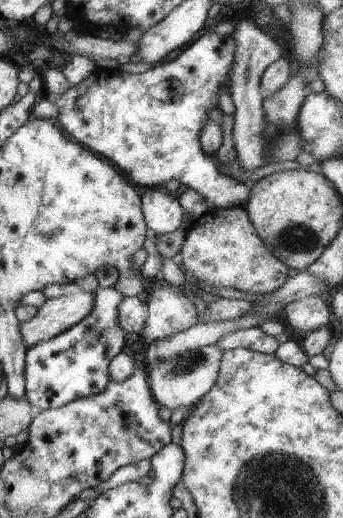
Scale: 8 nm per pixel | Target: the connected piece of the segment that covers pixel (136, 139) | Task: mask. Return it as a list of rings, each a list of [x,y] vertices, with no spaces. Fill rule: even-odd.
[[[214,31],[204,32],[204,34],[202,34],[202,36],[200,36],[197,40],[190,42],[189,46],[184,47],[184,50],[182,50],[176,58],[170,60],[170,62],[154,65],[153,67],[148,68],[145,72],[130,74],[121,72],[120,70],[97,68],[92,71],[90,76],[85,78],[81,83],[71,85],[69,89],[64,88],[59,94],[47,95],[52,103],[55,104],[56,108],[58,108],[58,114],[52,120],[55,121],[56,124],[58,124],[58,126],[66,132],[66,134],[70,134],[70,136],[72,136],[78,144],[85,146],[89,151],[100,155],[103,159],[110,160],[110,162],[118,168],[119,172],[125,176],[125,179],[130,183],[134,182],[134,186],[136,186],[139,190],[147,188],[160,188],[166,181],[174,178],[174,180],[179,180],[180,189],[188,188],[195,190],[203,198],[205,205],[210,205],[211,208],[223,209],[237,206],[242,207],[249,201],[249,185],[245,185],[233,178],[218,174],[216,171],[216,161],[213,157],[208,156],[202,150],[201,144],[199,143],[200,131],[206,124],[206,121],[209,120],[206,112],[208,112],[211,108],[214,108],[215,105],[217,106],[216,108],[218,108],[216,100],[218,98],[218,92],[220,92],[220,88],[223,85],[228,88],[227,72],[232,66],[234,51],[235,40],[231,37],[231,35],[220,35]]]

